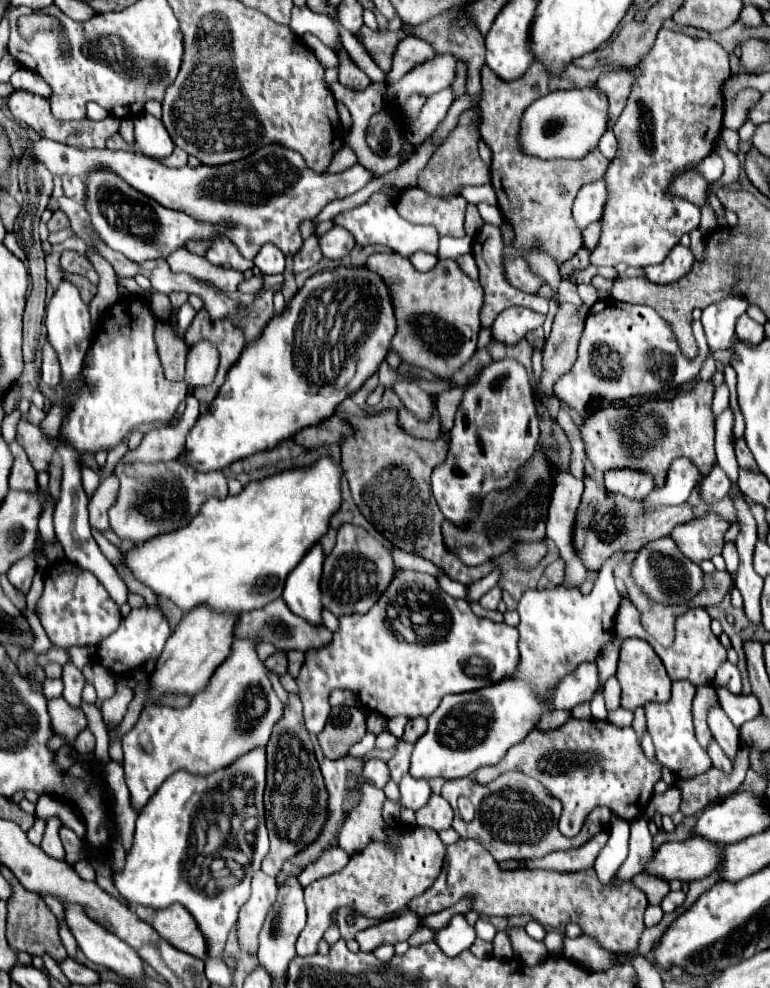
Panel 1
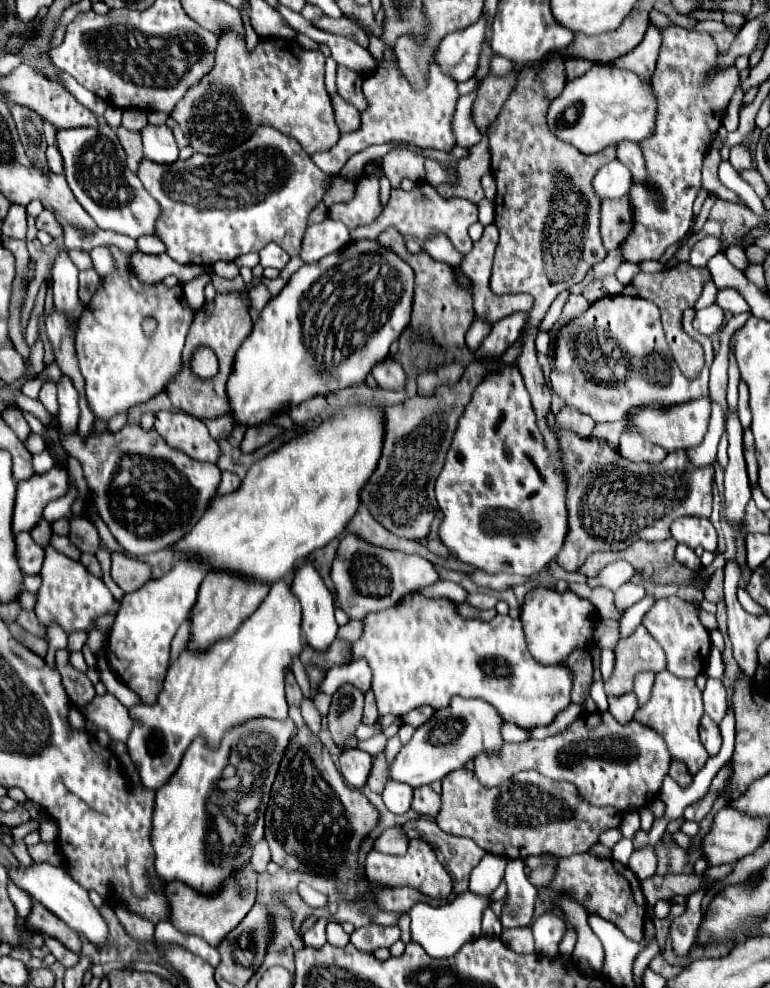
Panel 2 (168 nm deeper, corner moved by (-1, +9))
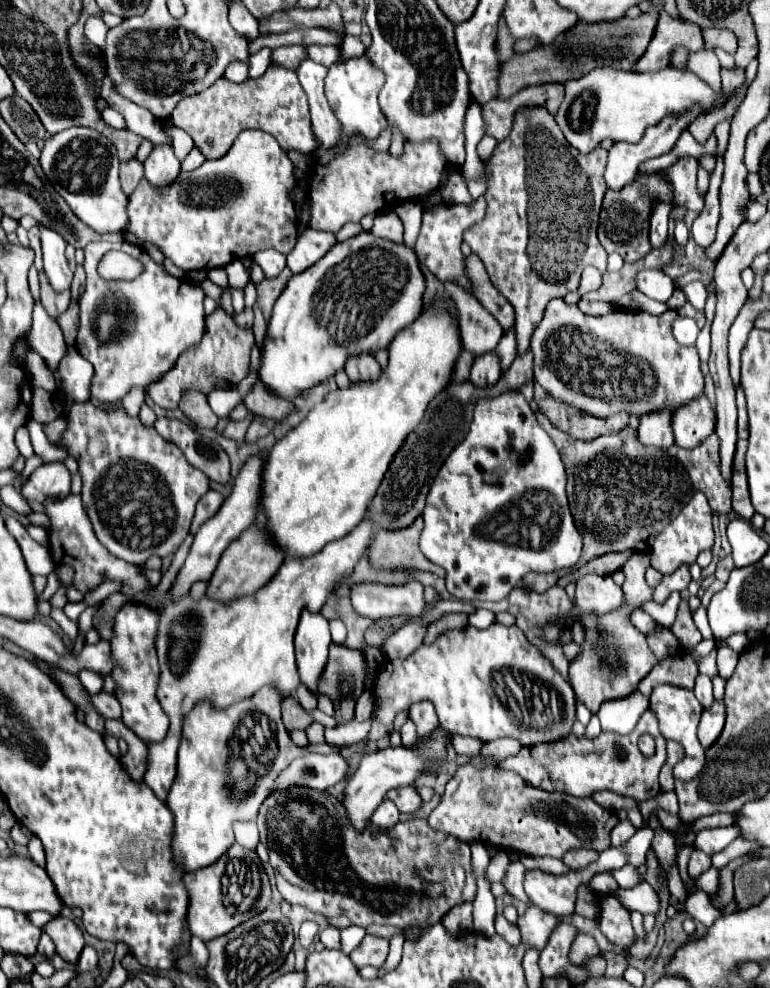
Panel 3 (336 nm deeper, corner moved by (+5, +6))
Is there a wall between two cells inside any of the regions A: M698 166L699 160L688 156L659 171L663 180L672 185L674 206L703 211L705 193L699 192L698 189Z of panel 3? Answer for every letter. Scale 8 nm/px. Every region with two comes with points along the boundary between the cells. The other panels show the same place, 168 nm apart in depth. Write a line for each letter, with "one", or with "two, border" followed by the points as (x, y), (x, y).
A: one

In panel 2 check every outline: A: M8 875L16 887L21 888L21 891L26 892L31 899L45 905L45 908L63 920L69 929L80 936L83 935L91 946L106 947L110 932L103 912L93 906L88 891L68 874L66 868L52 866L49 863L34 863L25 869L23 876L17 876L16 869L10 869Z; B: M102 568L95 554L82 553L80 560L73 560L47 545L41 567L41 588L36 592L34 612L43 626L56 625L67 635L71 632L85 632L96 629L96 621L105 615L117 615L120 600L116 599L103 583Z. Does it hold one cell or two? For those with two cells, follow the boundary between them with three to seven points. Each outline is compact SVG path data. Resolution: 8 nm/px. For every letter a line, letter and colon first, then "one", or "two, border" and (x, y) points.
A: one
B: two, border (78, 561), (92, 573), (101, 577)

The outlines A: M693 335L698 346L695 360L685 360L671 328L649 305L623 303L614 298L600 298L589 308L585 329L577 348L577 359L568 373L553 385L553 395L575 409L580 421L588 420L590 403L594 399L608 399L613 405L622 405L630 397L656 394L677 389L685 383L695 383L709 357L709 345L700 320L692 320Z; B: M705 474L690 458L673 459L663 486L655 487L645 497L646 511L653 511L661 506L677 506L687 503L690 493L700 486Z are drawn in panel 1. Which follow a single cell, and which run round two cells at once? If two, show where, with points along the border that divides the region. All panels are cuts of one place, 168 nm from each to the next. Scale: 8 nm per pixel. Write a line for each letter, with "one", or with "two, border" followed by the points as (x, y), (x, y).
A: one
B: one

